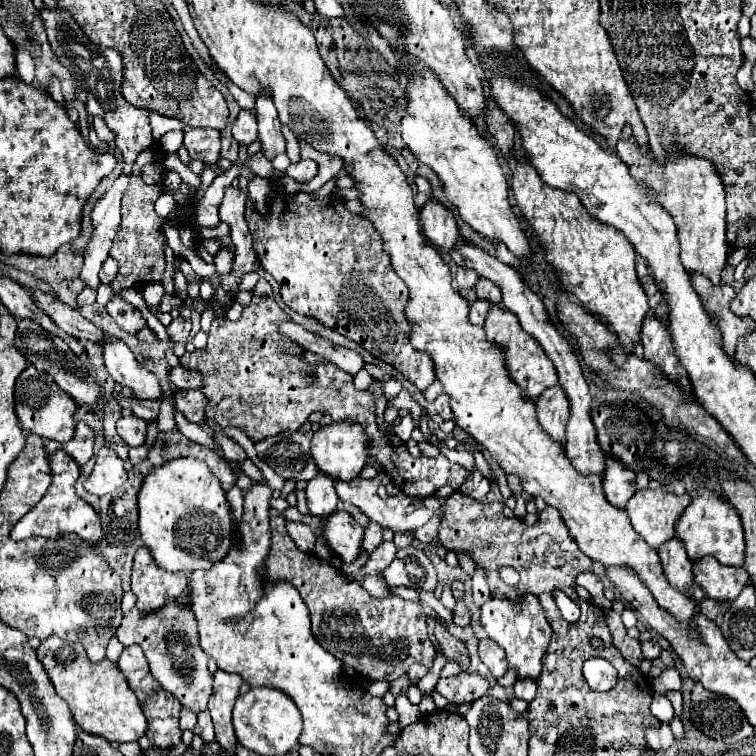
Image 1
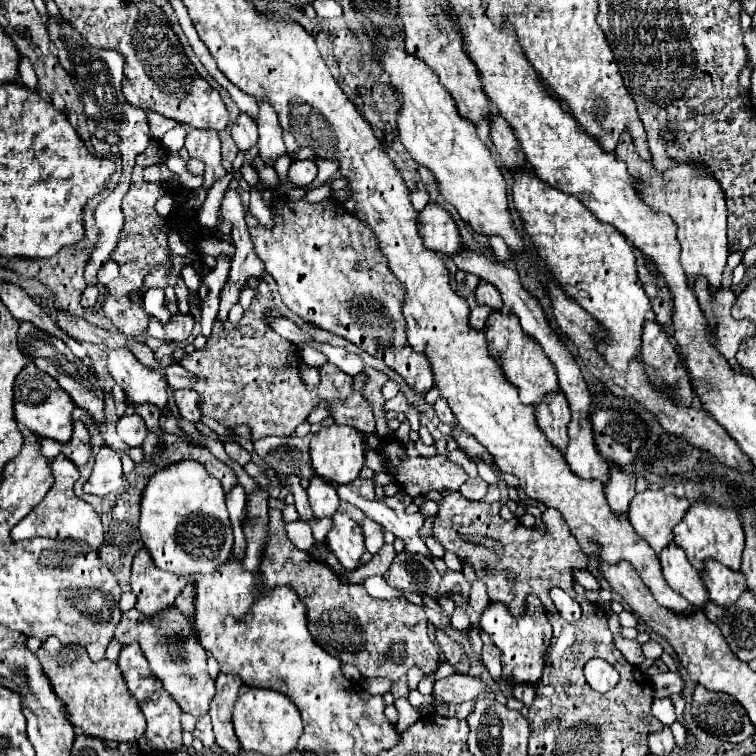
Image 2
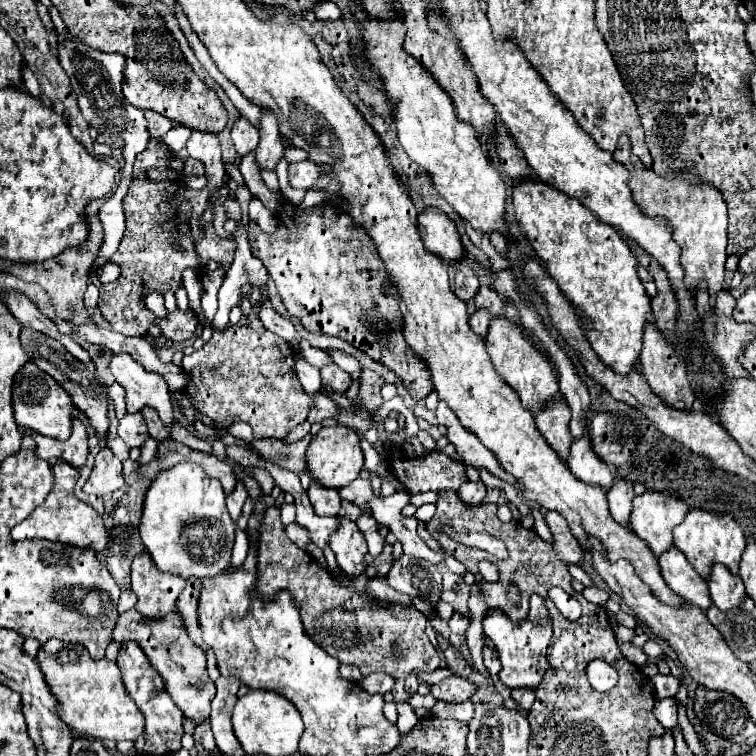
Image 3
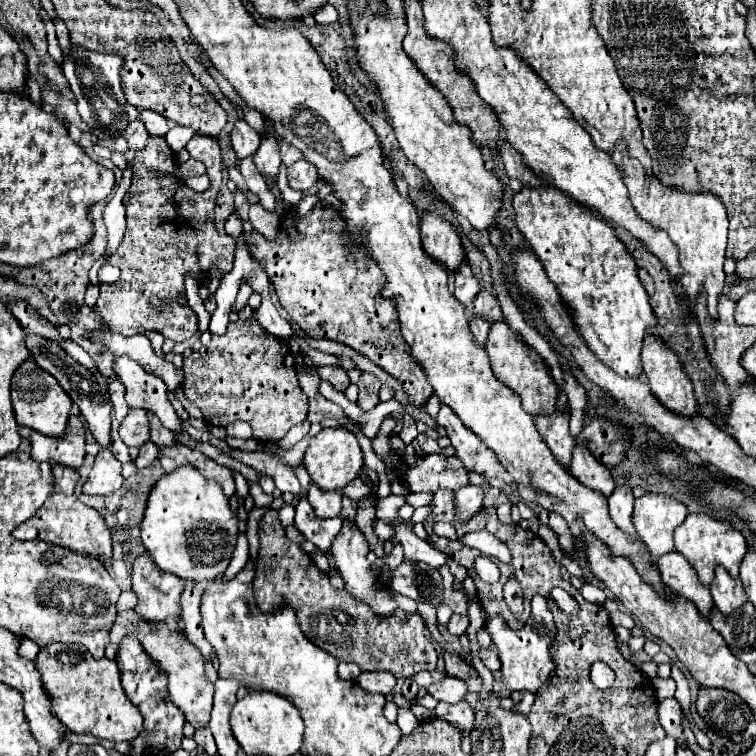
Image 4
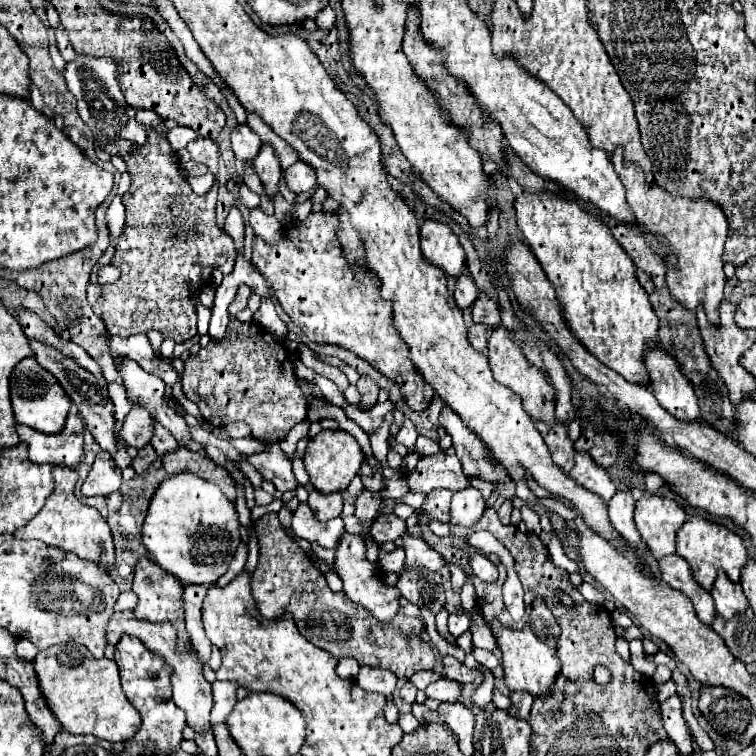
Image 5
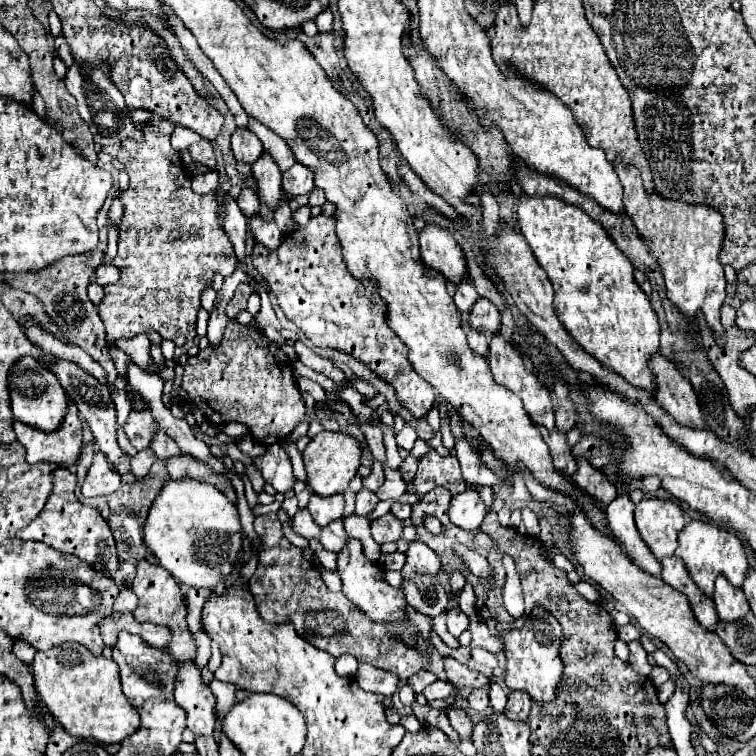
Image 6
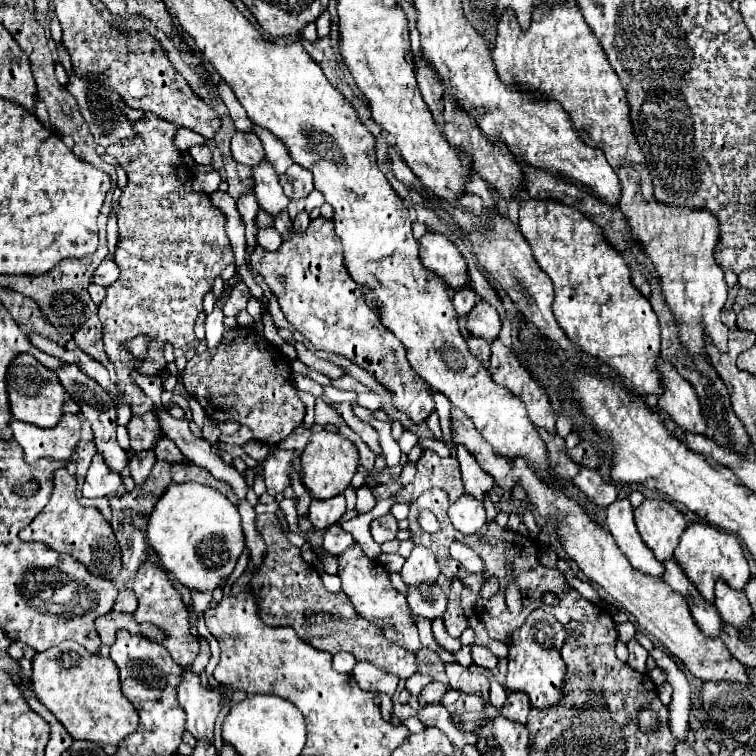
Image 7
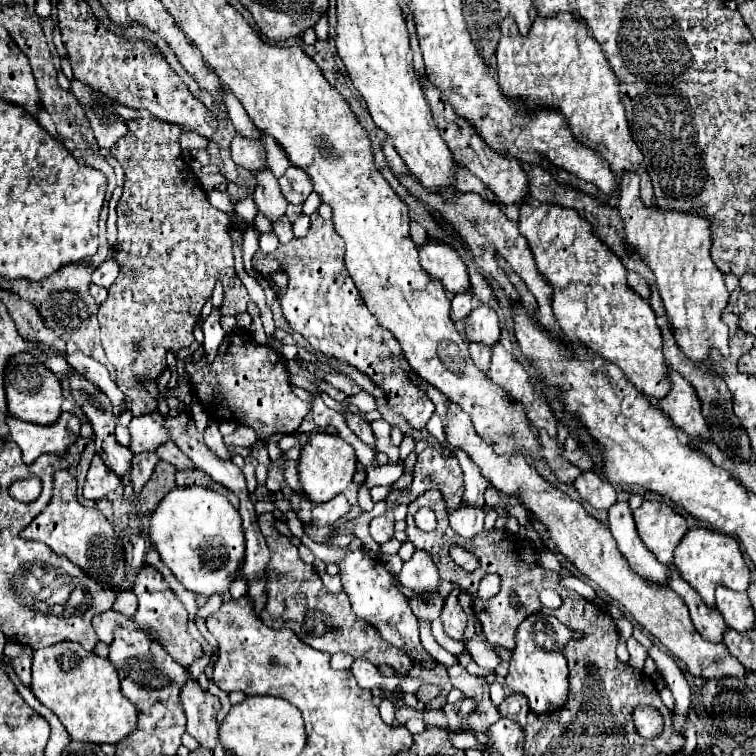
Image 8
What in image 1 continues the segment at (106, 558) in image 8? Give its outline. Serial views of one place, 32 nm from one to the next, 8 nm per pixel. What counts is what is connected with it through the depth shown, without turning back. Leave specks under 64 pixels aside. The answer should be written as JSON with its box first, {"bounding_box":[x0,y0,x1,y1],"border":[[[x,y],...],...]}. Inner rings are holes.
{"bounding_box":[10,452,102,544],"border":[[[54,452],[48,460],[50,460],[50,470],[52,470],[52,484],[50,484],[46,496],[28,514],[24,514],[14,524],[14,528],[10,532],[10,538],[12,540],[26,540],[26,538],[32,538],[32,536],[58,538],[64,532],[74,532],[80,538],[96,544],[100,540],[100,536],[102,536],[98,514],[74,490],[74,482],[80,476],[80,468],[74,464],[74,460],[66,452]]]}

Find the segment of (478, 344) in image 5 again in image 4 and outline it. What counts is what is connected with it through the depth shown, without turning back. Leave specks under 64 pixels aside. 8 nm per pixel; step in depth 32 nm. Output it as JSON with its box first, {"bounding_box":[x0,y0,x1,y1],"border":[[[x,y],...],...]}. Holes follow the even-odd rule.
{"bounding_box":[470,320,490,344],"border":[[[470,320],[470,330],[472,330],[474,338],[480,344],[484,344],[486,336],[488,336],[488,330],[490,330],[490,324],[488,324],[488,320]]]}

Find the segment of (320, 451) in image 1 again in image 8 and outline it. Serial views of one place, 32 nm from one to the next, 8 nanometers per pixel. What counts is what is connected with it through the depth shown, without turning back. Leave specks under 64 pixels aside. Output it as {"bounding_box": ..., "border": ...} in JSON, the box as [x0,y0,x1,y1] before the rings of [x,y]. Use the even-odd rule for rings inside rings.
{"bounding_box":[298,432,358,502],"border":[[[312,432],[308,444],[300,454],[300,464],[298,464],[300,488],[312,502],[332,500],[350,486],[352,476],[356,472],[356,462],[358,458],[354,454],[354,448],[344,438],[328,432]]]}

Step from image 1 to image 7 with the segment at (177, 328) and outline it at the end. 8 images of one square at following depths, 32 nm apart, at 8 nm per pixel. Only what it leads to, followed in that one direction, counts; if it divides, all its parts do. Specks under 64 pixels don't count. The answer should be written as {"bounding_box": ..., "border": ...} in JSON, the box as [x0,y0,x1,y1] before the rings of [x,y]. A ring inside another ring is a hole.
{"bounding_box":[98,114,236,414],"border":[[[148,114],[144,120],[132,124],[138,132],[138,138],[128,138],[105,148],[106,153],[120,162],[120,166],[128,174],[128,186],[120,196],[120,216],[118,216],[118,250],[114,262],[120,268],[120,278],[106,288],[106,298],[98,306],[98,318],[104,326],[102,340],[110,362],[116,366],[118,384],[124,392],[126,402],[132,406],[134,414],[144,414],[152,410],[152,400],[148,400],[132,382],[130,370],[136,368],[144,374],[160,374],[166,368],[166,358],[162,348],[170,342],[174,348],[184,348],[194,342],[194,322],[198,312],[202,310],[202,298],[208,290],[212,290],[214,278],[222,276],[224,284],[234,276],[236,262],[230,248],[230,240],[224,232],[224,214],[210,202],[208,194],[192,190],[192,170],[184,162],[182,154],[174,148],[172,138],[176,134],[176,124],[168,124],[168,120],[160,120],[154,114]],[[208,144],[192,146],[192,148],[190,148],[190,154],[192,154],[194,162],[198,162],[198,164],[206,164],[206,166],[212,166],[212,150],[208,148]],[[136,336],[148,336],[148,354],[144,362],[138,362],[130,352],[122,348],[122,342],[132,340]]]}

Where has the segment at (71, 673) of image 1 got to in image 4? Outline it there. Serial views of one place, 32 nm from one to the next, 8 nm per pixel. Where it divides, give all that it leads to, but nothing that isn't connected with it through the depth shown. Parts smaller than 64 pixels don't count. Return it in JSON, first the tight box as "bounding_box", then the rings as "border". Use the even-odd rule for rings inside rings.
{"bounding_box":[36,642,144,742],"border":[[[50,642],[38,652],[36,668],[42,674],[46,692],[54,700],[52,710],[70,732],[92,734],[96,738],[106,738],[112,742],[132,742],[140,734],[144,720],[140,716],[140,710],[128,700],[114,660],[92,660],[84,646]]]}

